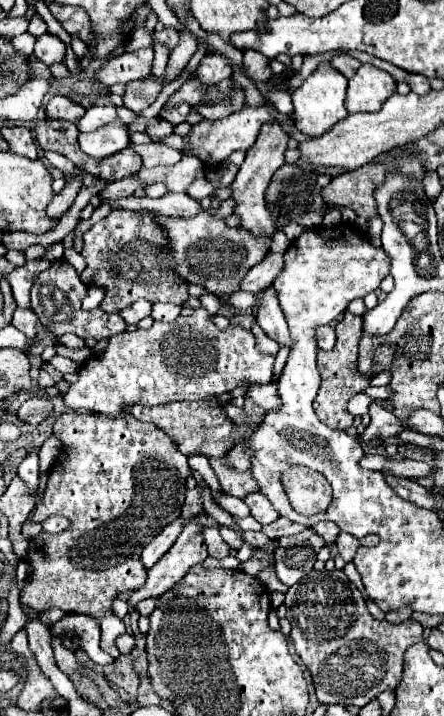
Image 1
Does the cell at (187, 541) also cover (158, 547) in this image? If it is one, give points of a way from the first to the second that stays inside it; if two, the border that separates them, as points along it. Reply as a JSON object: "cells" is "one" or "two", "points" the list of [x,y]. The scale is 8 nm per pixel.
{"cells":"two","points":[[148,570],[153,565],[156,565],[157,561],[171,549],[177,537],[183,532],[184,526]]}

